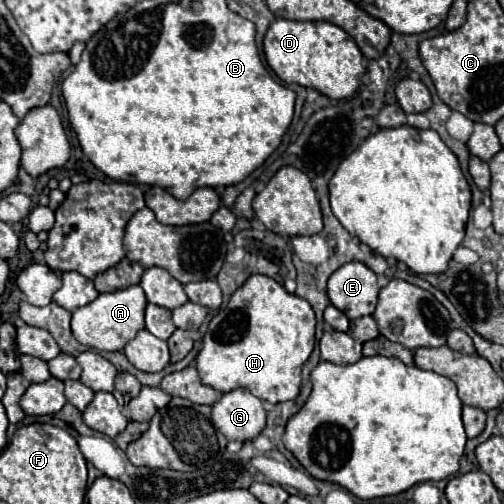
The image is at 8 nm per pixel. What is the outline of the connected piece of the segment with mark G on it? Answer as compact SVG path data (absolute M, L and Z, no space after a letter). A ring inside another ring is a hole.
M234 389L214 403L212 423L228 441L252 441L266 425L266 409L250 391Z

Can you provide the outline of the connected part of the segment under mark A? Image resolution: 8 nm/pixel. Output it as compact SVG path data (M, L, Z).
M132 285L114 293L102 293L98 299L72 313L72 333L82 345L94 347L98 351L122 351L126 343L144 329L146 303L148 301L140 285Z

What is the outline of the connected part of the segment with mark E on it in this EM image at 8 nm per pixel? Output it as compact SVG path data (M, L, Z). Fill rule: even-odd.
M350 261L328 279L328 297L348 319L372 315L378 303L376 273L360 261Z

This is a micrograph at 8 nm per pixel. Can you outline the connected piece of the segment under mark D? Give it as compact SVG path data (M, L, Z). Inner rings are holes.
M276 19L264 35L264 55L270 69L284 83L298 83L302 87L318 89L332 99L350 97L364 75L362 53L354 39L328 21L288 21Z

